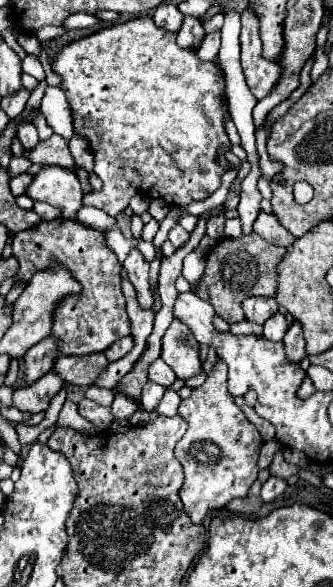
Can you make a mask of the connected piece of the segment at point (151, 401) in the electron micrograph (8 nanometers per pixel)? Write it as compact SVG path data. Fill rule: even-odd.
M146 382L144 390L142 390L142 408L144 408L146 412L156 410L156 406L158 406L158 402L162 400L164 392L166 392L164 386L154 384L154 382Z

